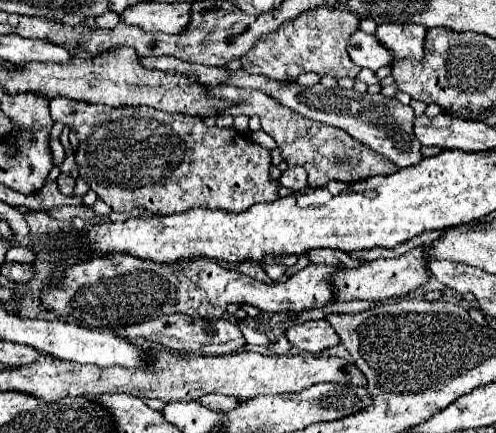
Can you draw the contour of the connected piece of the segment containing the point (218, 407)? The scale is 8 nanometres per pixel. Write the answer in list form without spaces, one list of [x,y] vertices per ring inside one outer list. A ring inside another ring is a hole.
[[[205,395],[201,399],[197,399],[201,405],[213,409],[213,411],[221,411],[227,413],[233,407],[237,407],[237,399],[235,397],[227,397],[227,395]]]

